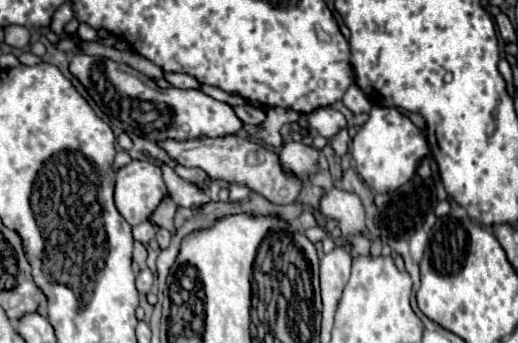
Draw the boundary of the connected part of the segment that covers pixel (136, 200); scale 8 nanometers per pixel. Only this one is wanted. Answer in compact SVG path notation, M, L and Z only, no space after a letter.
M131 160L127 166L117 170L117 174L115 174L115 206L129 224L145 222L153 214L153 210L157 208L157 204L161 202L163 196L167 196L167 188L161 178L161 168L151 164L149 160Z

